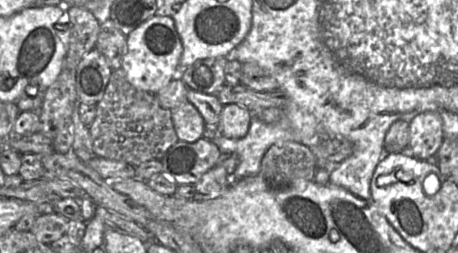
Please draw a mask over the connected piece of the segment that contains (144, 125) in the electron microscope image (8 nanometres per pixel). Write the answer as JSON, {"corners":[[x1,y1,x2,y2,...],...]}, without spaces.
{"corners":[[121,68,111,73,104,95,96,104,96,115,89,133,96,156,126,162,134,167,146,161,161,160,179,141,171,110,163,108,155,94,133,87]]}

